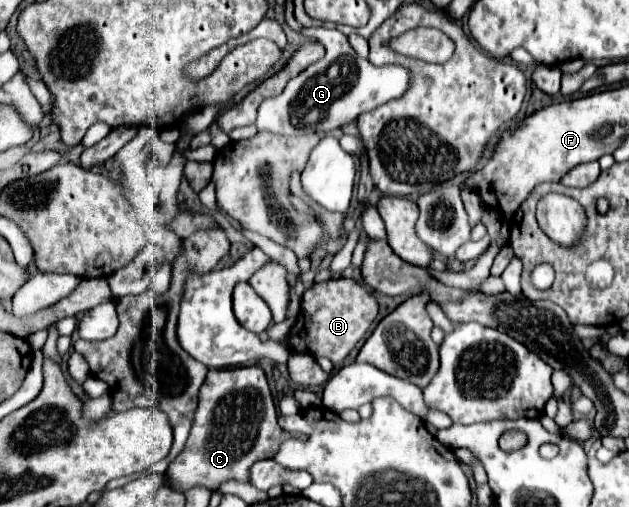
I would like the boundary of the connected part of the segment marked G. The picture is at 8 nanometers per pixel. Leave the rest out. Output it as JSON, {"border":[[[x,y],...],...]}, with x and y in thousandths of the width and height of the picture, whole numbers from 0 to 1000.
{"border":[[[483,55],[479,65],[515,87],[518,110],[499,130],[486,134],[474,154],[461,158],[448,185],[423,193],[410,209],[407,252],[410,260],[429,260],[445,268],[483,268],[493,260],[525,260],[560,237],[576,221],[598,213],[617,197],[642,189],[652,166],[652,138],[636,126],[591,130],[572,114],[556,91],[553,75],[537,59],[521,55]]]}

